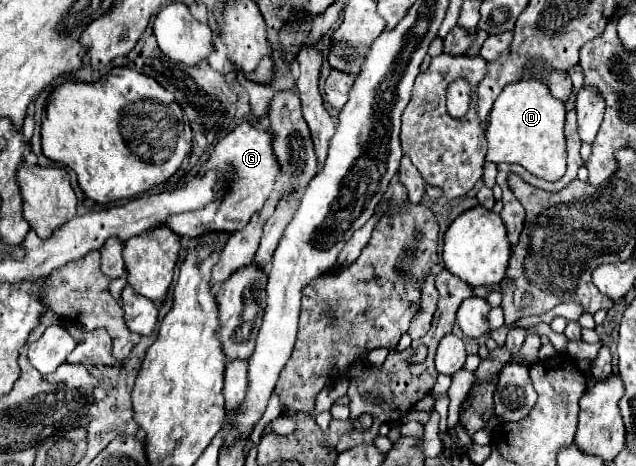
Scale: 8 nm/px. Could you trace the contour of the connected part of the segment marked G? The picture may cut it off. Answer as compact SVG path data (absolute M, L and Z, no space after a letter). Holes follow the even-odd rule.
M246 120L242 124L238 124L230 134L226 134L214 148L214 154L210 154L208 162L202 164L200 174L204 174L206 170L222 170L228 172L226 176L230 178L224 194L208 204L202 210L196 212L182 212L182 214L174 214L170 216L164 226L168 226L170 230L174 230L178 236L202 236L206 232L236 232L242 230L248 222L250 216L260 212L264 202L268 200L268 196L274 190L274 182L276 176L280 174L280 162L274 154L272 148L274 142L274 132L266 130L266 128L258 128L256 120ZM230 166L230 168L224 168Z

